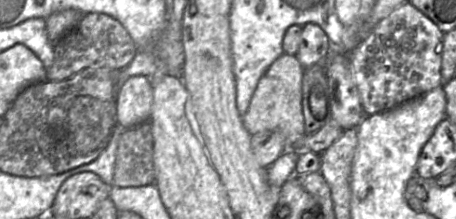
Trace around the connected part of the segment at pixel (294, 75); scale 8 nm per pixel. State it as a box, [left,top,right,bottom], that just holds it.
[243,53,306,151]

